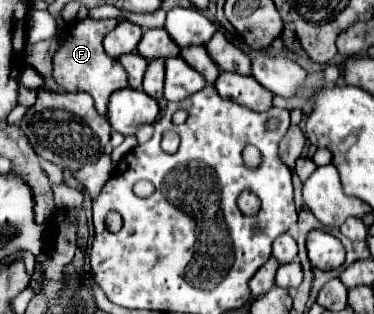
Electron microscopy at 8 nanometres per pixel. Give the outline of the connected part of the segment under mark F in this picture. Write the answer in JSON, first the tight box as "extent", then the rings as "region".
{"extent":[53,17,127,115],"region":[[[89,17],[69,25],[69,29],[63,33],[61,47],[53,59],[53,77],[55,77],[57,85],[69,93],[75,93],[75,91],[89,93],[95,99],[95,109],[101,115],[107,115],[109,95],[117,89],[127,87],[127,71],[123,69],[123,65],[119,65],[117,59],[109,57],[103,49],[103,37],[109,31],[113,31],[115,25],[117,25],[117,19],[97,21],[97,19],[89,19]]]}

